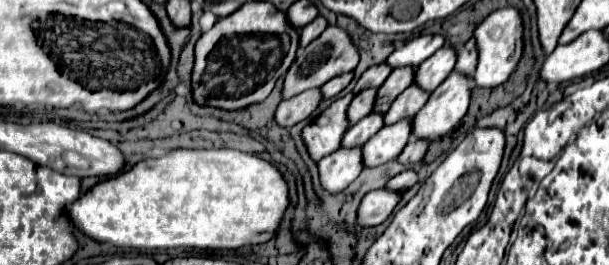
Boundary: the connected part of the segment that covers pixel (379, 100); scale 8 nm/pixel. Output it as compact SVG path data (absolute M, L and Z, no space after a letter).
M409 67L393 69L391 75L387 77L387 81L379 87L379 97L375 97L373 111L375 113L387 113L393 99L413 83L413 73L415 73L415 69L409 69Z

